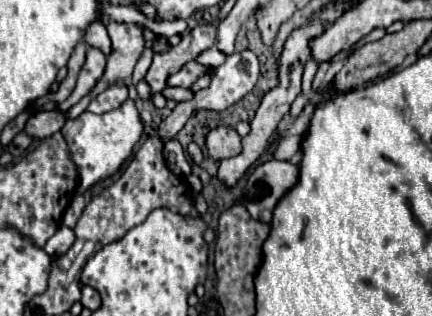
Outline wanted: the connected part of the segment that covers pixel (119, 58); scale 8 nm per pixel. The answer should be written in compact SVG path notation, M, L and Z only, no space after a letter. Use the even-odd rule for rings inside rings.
M110 21L106 27L108 27L108 35L112 39L112 49L114 49L112 57L108 57L106 73L100 79L100 83L96 83L96 87L66 113L68 119L76 119L80 113L84 113L90 99L96 97L98 93L102 93L108 85L130 79L132 69L144 51L144 27L142 25Z

